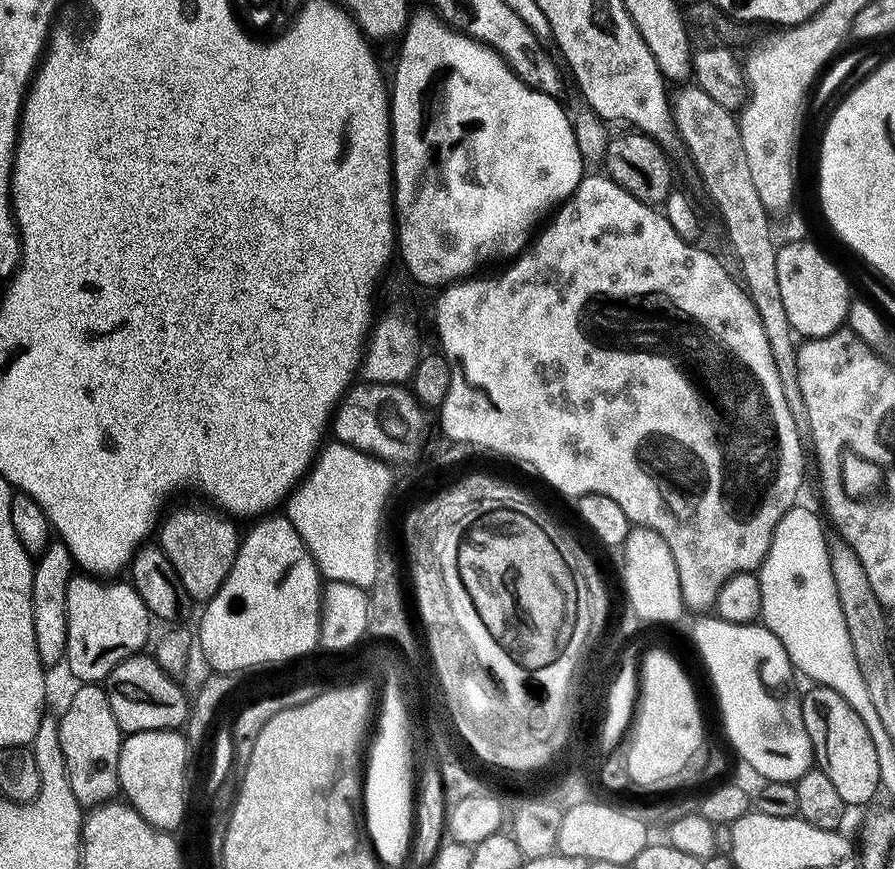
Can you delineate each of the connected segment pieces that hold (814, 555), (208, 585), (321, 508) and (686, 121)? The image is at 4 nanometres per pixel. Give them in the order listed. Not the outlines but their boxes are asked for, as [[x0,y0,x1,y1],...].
[[758,502,877,726],[158,507,242,602],[286,442,393,590],[670,84,777,306]]

